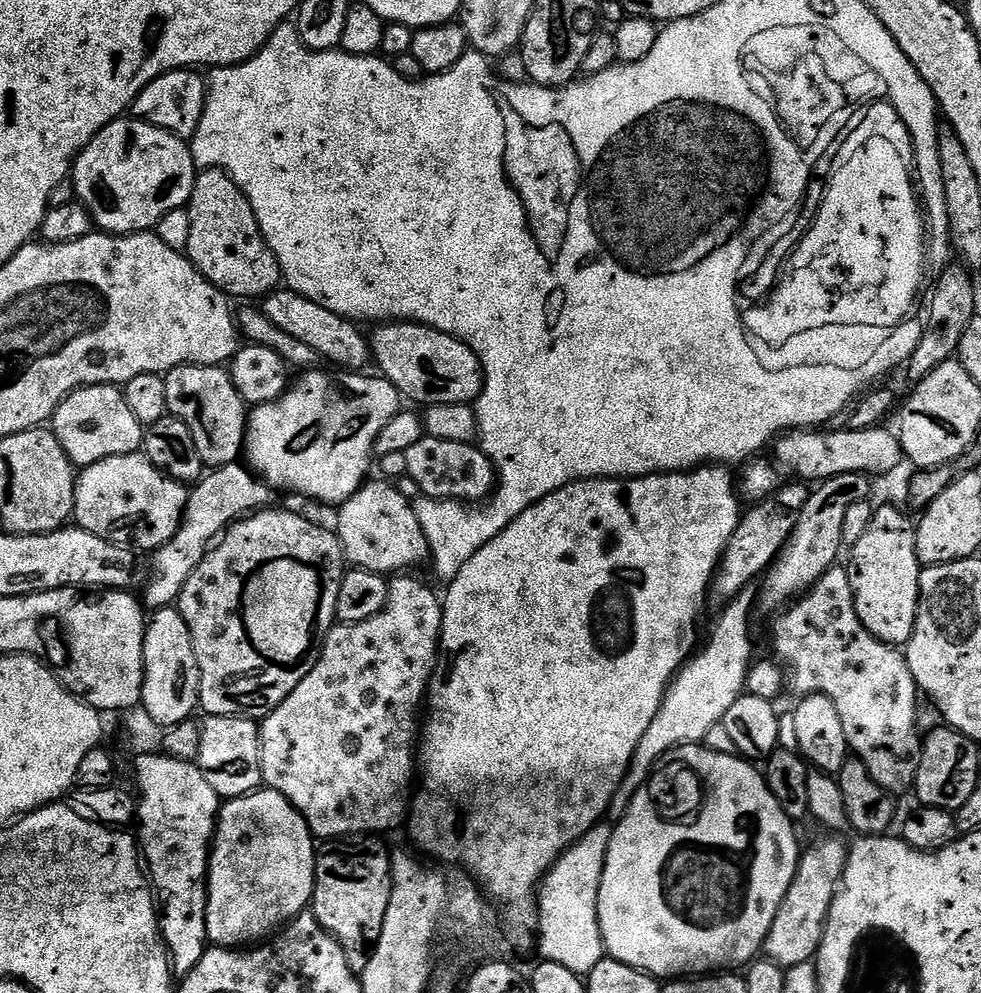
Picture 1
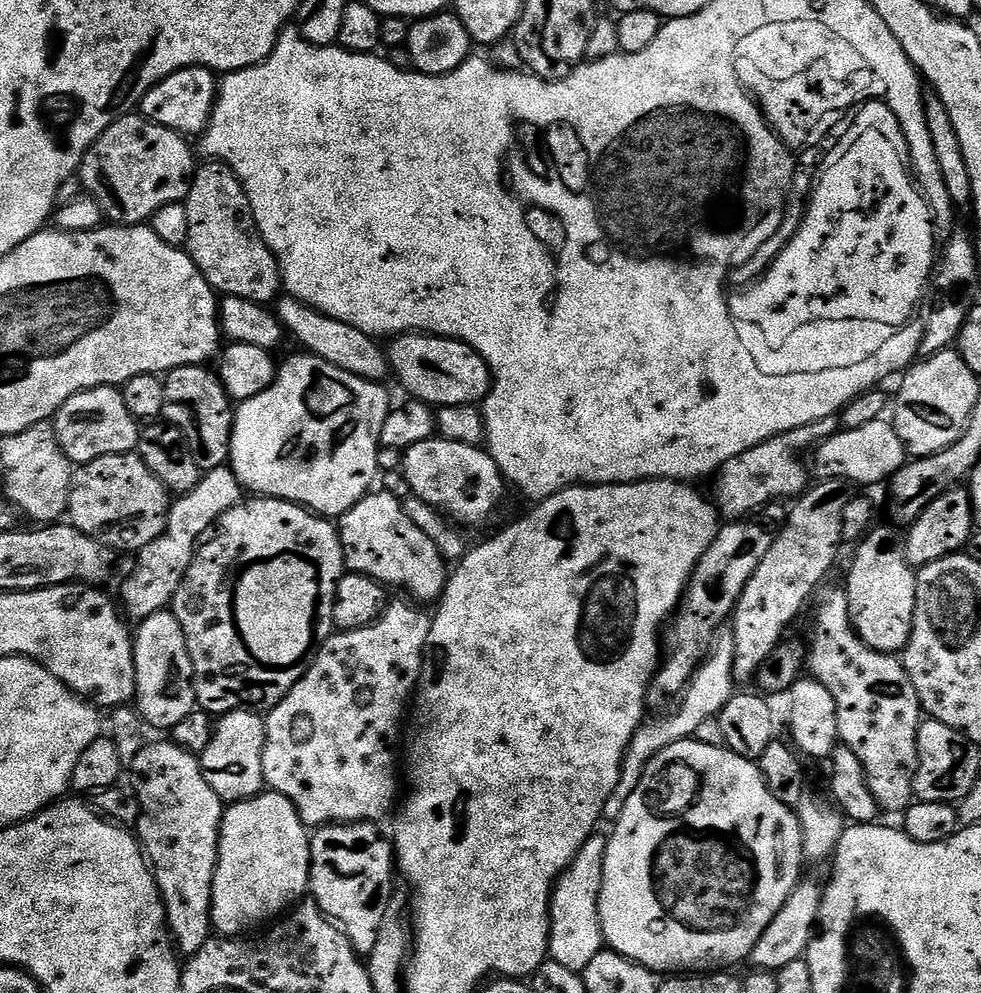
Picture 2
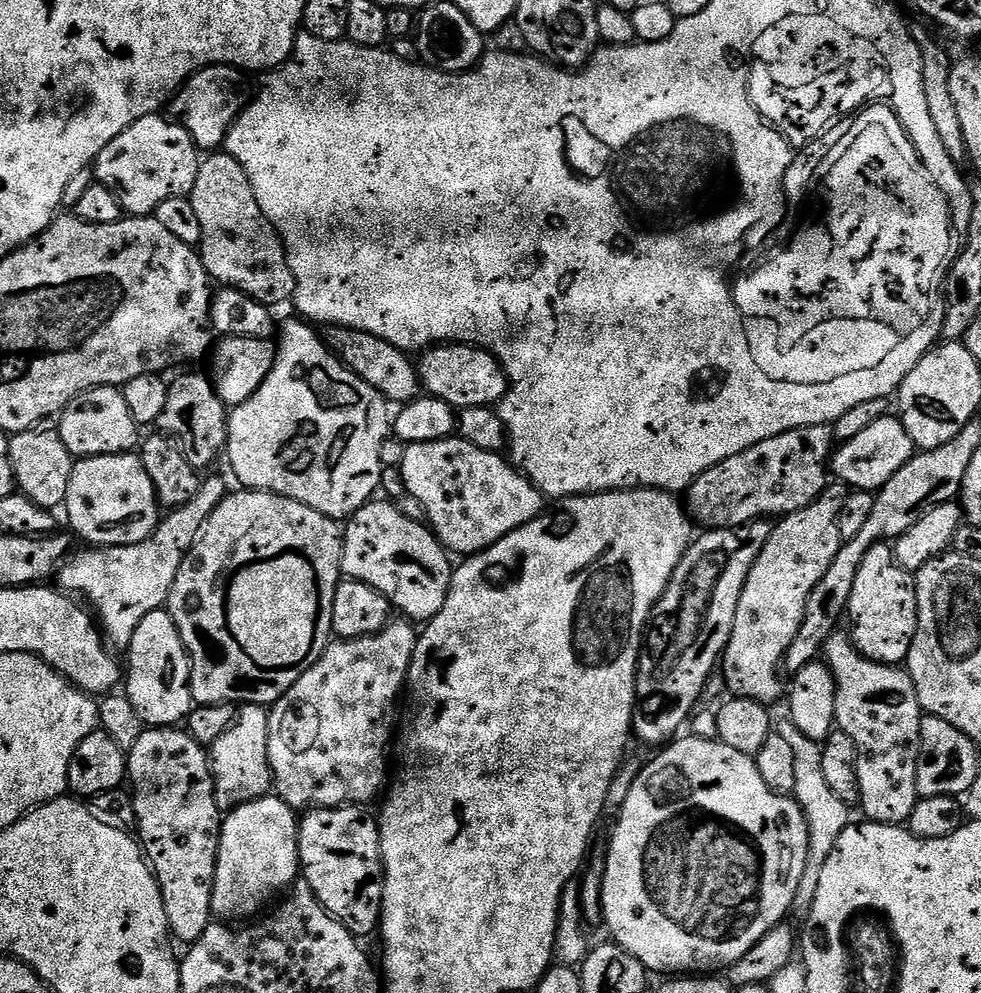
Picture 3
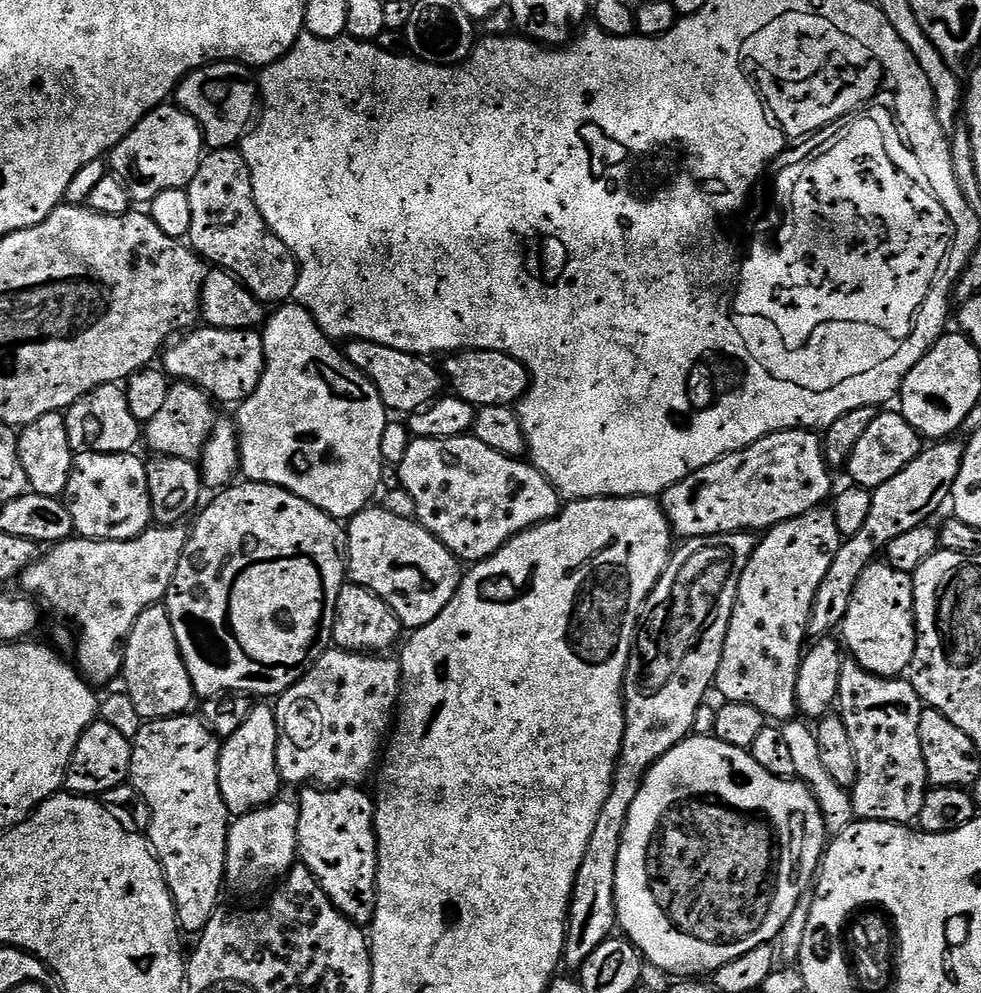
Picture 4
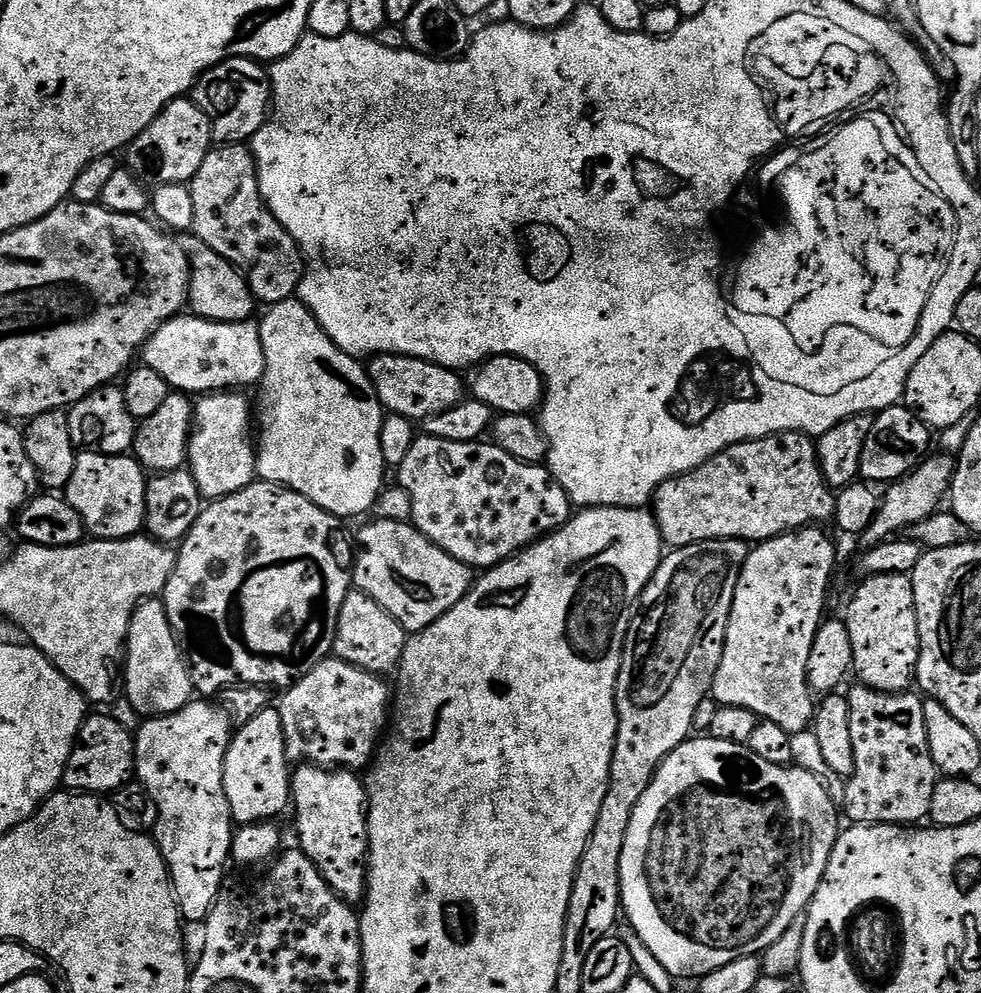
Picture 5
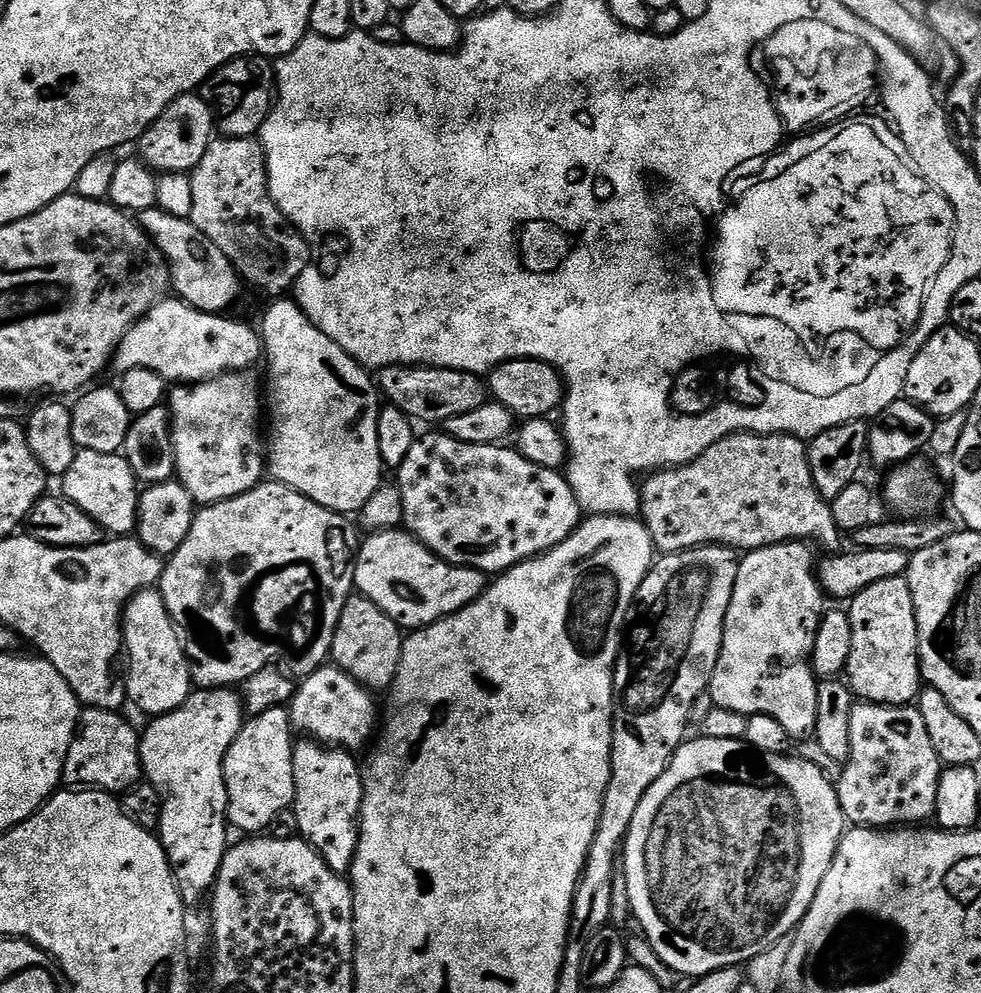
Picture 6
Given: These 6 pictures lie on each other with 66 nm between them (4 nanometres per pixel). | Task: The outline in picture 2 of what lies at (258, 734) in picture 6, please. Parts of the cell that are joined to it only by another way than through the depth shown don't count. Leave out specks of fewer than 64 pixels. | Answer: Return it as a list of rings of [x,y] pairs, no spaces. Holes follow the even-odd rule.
[[[237,710],[225,712],[215,725],[210,744],[199,757],[206,782],[225,802],[251,800],[265,791],[262,754],[264,753],[264,729],[266,720],[259,711]]]

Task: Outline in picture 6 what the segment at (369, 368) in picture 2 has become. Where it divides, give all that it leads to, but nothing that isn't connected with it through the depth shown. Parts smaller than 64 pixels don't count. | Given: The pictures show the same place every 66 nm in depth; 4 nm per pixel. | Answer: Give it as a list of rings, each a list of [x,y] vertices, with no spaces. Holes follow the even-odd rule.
[[[395,364],[378,372],[378,388],[383,399],[391,407],[402,410],[414,422],[443,426],[450,418],[478,410],[489,403],[490,393],[485,381],[475,372],[463,372],[457,368],[426,368]]]

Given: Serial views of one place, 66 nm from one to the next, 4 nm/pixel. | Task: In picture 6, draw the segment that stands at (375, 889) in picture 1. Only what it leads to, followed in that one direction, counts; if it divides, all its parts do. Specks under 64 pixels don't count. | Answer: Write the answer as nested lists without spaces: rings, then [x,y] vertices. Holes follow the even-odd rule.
[[[301,739],[292,750],[294,766],[294,786],[296,787],[296,824],[300,827],[299,835],[307,840],[308,845],[319,854],[330,870],[341,874],[352,867],[352,859],[360,841],[360,807],[364,797],[364,778],[361,765],[351,751],[317,744],[315,740]]]

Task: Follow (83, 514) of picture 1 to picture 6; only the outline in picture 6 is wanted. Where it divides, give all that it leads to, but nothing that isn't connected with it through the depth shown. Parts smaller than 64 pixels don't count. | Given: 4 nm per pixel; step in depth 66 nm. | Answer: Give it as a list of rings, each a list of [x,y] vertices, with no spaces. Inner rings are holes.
[[[81,448],[77,451],[70,470],[66,470],[62,484],[64,499],[74,502],[78,510],[86,510],[86,514],[90,514],[94,522],[101,524],[105,533],[113,537],[135,533],[141,489],[138,487],[134,470],[130,470],[123,455],[114,452],[98,454],[98,450]]]

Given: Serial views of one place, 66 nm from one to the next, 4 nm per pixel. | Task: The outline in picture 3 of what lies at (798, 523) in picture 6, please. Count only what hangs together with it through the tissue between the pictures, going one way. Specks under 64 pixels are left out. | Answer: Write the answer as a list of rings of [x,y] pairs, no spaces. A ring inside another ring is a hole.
[[[831,424],[795,428],[774,438],[766,438],[766,442],[758,442],[758,446],[750,446],[750,450],[742,450],[742,454],[734,454],[734,458],[726,458],[726,462],[718,462],[718,466],[703,472],[686,489],[687,511],[697,525],[705,524],[703,527],[708,530],[740,528],[754,520],[788,516],[820,499],[830,483],[830,457],[833,451],[834,428]]]

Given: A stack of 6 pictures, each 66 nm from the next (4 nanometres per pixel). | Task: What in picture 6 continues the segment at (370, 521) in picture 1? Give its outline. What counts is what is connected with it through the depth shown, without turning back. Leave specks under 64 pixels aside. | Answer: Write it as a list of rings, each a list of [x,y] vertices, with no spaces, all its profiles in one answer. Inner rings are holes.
[[[391,528],[385,532],[374,532],[365,535],[364,545],[359,545],[358,551],[354,556],[354,588],[359,595],[364,596],[370,602],[374,602],[374,606],[378,606],[384,613],[394,621],[395,624],[400,625],[404,630],[419,630],[422,628],[428,628],[431,624],[438,624],[444,621],[448,616],[456,615],[458,610],[462,610],[466,605],[475,605],[476,601],[481,599],[484,595],[484,589],[486,587],[485,573],[478,571],[476,568],[460,568],[457,564],[448,564],[441,556],[436,556],[430,549],[422,543],[422,541],[416,539],[411,532],[407,530],[397,530]]]

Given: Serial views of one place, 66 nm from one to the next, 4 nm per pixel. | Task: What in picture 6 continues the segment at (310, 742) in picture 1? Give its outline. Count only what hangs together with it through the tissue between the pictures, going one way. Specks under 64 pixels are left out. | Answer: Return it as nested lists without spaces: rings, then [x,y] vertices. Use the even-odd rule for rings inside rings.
[[[321,666],[317,672],[303,677],[292,695],[290,715],[293,729],[301,737],[315,740],[317,744],[357,750],[368,739],[373,739],[378,728],[378,712],[376,716],[376,704],[372,699],[373,693],[350,674],[335,666]]]

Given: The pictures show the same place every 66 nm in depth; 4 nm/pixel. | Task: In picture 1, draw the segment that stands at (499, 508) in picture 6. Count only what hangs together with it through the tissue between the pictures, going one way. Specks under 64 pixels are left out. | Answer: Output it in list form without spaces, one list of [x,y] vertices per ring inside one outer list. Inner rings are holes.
[[[430,435],[414,442],[406,452],[409,481],[413,480],[421,488],[425,497],[437,502],[462,500],[465,502],[483,502],[492,495],[497,481],[492,461],[479,447],[472,444],[446,442]]]

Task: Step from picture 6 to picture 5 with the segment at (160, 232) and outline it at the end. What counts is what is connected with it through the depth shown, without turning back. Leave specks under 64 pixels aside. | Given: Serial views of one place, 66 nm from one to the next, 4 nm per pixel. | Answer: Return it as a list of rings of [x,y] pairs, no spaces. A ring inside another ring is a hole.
[[[194,234],[185,235],[183,240],[182,247],[188,259],[190,273],[187,307],[191,315],[200,316],[204,320],[213,320],[219,324],[233,324],[253,319],[252,311],[258,308],[258,301],[244,280],[244,275],[233,264],[226,262],[222,254],[210,250],[210,246],[206,246],[206,242],[202,242]]]

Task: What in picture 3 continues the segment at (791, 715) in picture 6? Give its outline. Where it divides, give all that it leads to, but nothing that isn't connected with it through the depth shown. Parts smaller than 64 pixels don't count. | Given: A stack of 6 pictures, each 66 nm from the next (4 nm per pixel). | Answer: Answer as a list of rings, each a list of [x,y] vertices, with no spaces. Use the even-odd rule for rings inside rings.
[[[839,482],[829,483],[820,499],[815,500],[797,512],[783,517],[773,527],[766,546],[762,546],[762,554],[756,556],[754,566],[746,578],[746,586],[742,590],[742,598],[738,598],[738,610],[734,618],[734,630],[730,634],[730,642],[722,657],[724,680],[733,697],[741,696],[747,700],[756,700],[759,704],[775,705],[776,699],[783,697],[786,684],[780,681],[784,655],[790,650],[798,630],[802,626],[802,618],[806,614],[806,602],[810,602],[810,594],[814,586],[830,570],[834,558],[841,546],[838,518],[842,514],[842,506],[846,506],[849,487]]]

